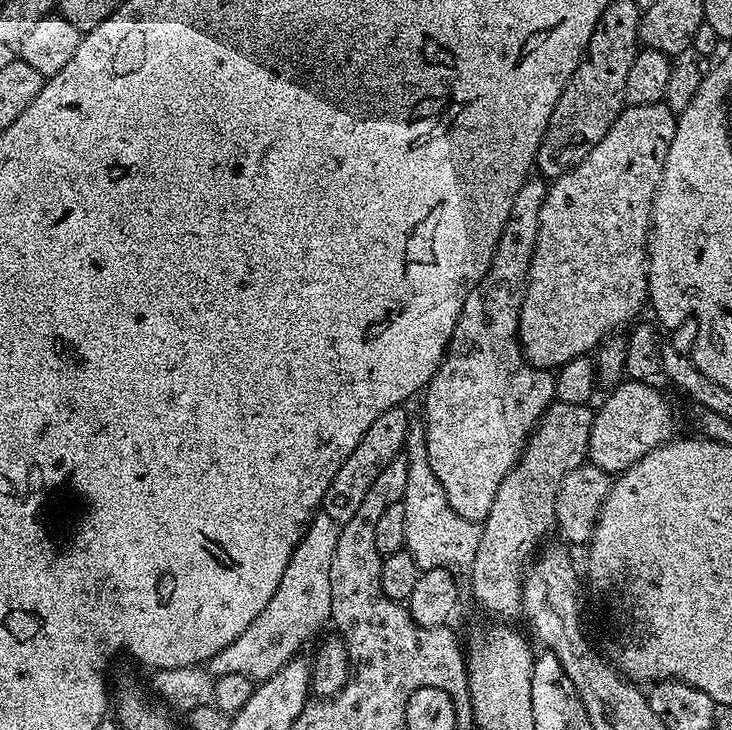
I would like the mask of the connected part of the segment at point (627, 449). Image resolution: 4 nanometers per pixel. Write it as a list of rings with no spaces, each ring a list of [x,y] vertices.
[[[625,379],[607,393],[608,397],[600,404],[600,409],[595,409],[592,417],[592,429],[590,430],[590,446],[588,447],[588,460],[594,466],[598,466],[609,474],[625,472],[630,466],[634,466],[650,450],[659,448],[673,439],[676,428],[676,420],[672,417],[672,404],[656,389],[657,385],[643,380]]]

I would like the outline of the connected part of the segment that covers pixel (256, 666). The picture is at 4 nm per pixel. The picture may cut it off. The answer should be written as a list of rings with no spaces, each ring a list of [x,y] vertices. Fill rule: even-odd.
[[[323,510],[317,511],[308,524],[308,529],[304,531],[304,536],[296,543],[296,549],[293,550],[290,562],[278,582],[278,590],[274,590],[270,602],[266,602],[258,618],[254,618],[254,622],[250,622],[250,626],[246,626],[246,630],[242,630],[242,634],[234,638],[234,642],[230,642],[230,646],[226,646],[207,661],[206,671],[209,676],[215,678],[226,674],[242,674],[253,682],[266,681],[288,665],[288,661],[299,653],[296,651],[303,646],[304,640],[310,639],[324,623],[329,623],[332,614],[330,562],[338,546],[340,530],[341,525],[336,524],[334,518],[330,518]]]

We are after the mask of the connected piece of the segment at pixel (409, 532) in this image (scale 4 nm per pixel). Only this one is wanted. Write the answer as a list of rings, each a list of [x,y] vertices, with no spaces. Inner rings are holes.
[[[409,423],[406,455],[408,469],[402,501],[406,510],[404,548],[416,559],[416,564],[422,570],[467,569],[474,562],[474,554],[478,554],[478,542],[482,542],[482,527],[477,521],[454,514],[450,502],[446,502],[446,490],[442,490],[442,482],[438,482],[438,478],[434,478],[434,470],[430,470],[423,423]]]

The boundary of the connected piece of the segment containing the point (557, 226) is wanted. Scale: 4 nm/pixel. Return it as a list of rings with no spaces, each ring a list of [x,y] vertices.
[[[663,102],[628,104],[618,114],[614,126],[606,130],[606,138],[578,166],[548,184],[542,214],[538,214],[538,242],[534,246],[528,289],[518,322],[520,349],[535,368],[555,370],[570,362],[570,358],[589,355],[609,334],[619,333],[623,324],[631,325],[637,319],[635,316],[646,308],[652,203],[664,175],[676,118],[677,113],[671,112]]]

